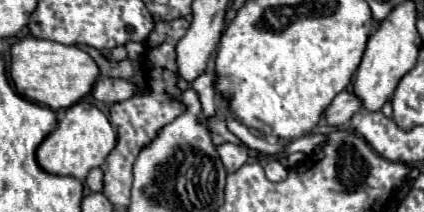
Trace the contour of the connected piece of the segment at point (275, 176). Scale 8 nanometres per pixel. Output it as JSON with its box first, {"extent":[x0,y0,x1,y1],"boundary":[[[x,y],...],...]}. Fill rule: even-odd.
{"extent":[263,160,287,182],"boundary":[[[269,160],[269,162],[265,162],[263,166],[265,166],[265,174],[267,174],[267,178],[269,178],[271,182],[281,182],[281,180],[287,178],[287,168],[285,168],[281,162]]]}

